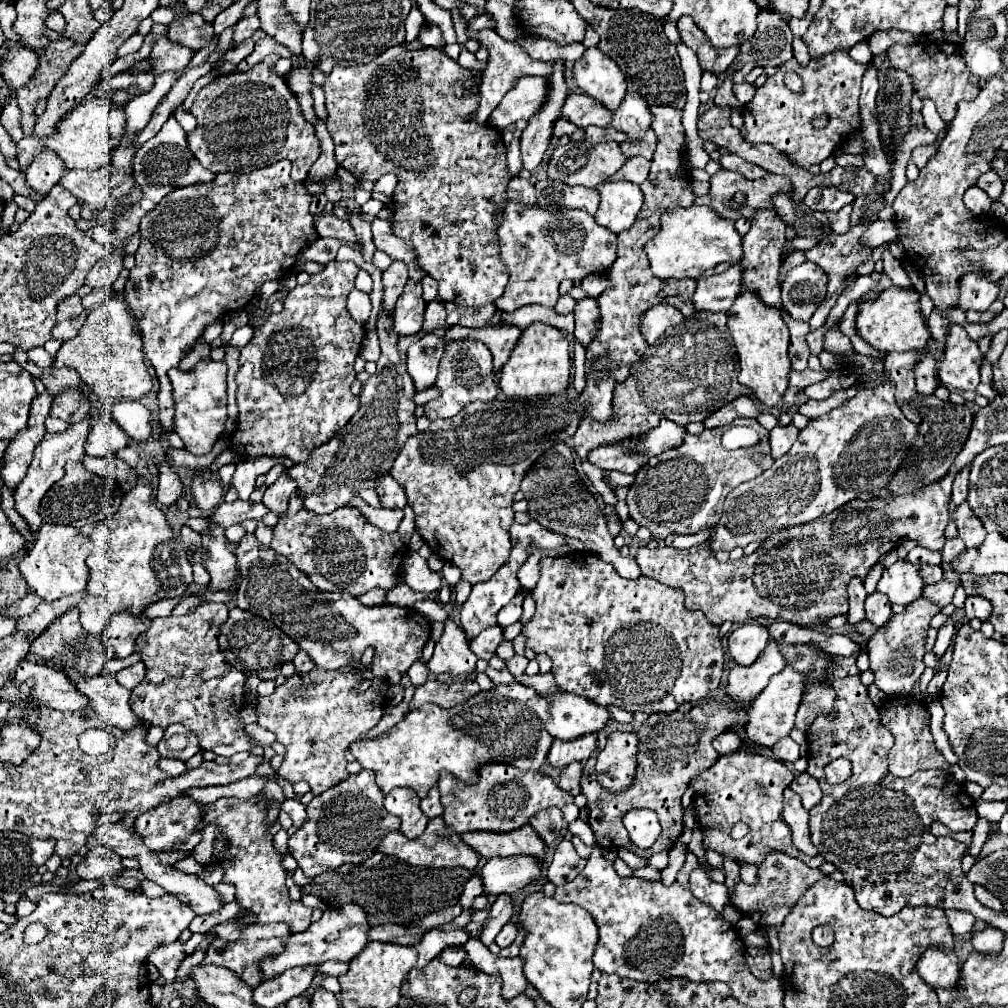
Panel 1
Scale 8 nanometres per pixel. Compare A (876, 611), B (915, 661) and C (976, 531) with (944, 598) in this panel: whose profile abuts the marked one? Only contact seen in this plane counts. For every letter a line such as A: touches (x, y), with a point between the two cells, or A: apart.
A: apart
B: touches (931, 602)
C: apart

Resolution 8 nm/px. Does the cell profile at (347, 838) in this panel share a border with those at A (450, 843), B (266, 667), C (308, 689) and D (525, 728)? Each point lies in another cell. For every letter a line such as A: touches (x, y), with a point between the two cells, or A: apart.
A: touches (383, 837)
B: apart
C: touches (332, 786)
D: touches (375, 779)

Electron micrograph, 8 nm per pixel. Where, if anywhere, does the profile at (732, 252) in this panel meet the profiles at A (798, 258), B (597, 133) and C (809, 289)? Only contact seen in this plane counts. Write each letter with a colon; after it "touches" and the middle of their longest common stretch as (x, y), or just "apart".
A: apart
B: apart
C: apart

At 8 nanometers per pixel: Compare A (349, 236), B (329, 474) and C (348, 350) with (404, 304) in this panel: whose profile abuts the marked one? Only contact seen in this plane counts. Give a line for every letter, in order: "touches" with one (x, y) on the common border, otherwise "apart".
A: apart
B: touches (392, 325)
C: apart

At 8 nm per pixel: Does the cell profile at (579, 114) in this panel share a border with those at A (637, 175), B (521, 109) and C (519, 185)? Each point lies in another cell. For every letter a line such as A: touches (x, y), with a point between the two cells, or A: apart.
A: apart
B: apart
C: apart

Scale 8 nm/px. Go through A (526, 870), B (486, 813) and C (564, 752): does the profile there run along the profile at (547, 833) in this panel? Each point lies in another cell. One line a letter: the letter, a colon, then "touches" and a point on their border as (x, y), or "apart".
A: apart
B: touches (549, 807)
C: apart

